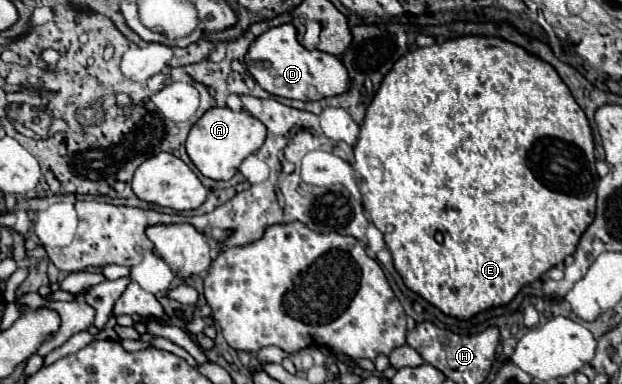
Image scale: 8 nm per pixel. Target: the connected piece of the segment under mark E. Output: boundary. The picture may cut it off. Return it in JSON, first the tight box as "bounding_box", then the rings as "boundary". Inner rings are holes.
{"bounding_box":[352,36,596,320],"boundary":[[[462,36],[442,44],[432,44],[428,48],[416,48],[398,58],[392,70],[384,76],[374,100],[366,110],[366,118],[360,126],[360,136],[354,144],[353,152],[352,167],[362,194],[362,204],[368,210],[372,224],[384,234],[388,250],[394,256],[394,266],[404,278],[404,284],[448,316],[466,320],[486,308],[508,304],[524,284],[538,280],[546,270],[562,264],[564,258],[576,250],[582,232],[594,220],[592,206],[596,206],[596,166],[594,138],[588,118],[572,98],[568,86],[548,62],[504,38]]]}

